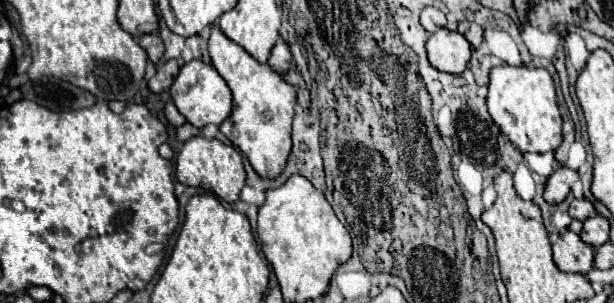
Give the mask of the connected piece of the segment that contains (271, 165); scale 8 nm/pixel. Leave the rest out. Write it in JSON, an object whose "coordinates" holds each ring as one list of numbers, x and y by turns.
{"coordinates":[[216,24,212,26,212,34,208,40,208,52,214,68,226,80,234,96,232,114,220,124,220,132,248,156,252,168,260,176,276,178,284,170,292,148,290,132,296,104,296,88,288,84,270,64,258,62,242,46,226,38]]}

